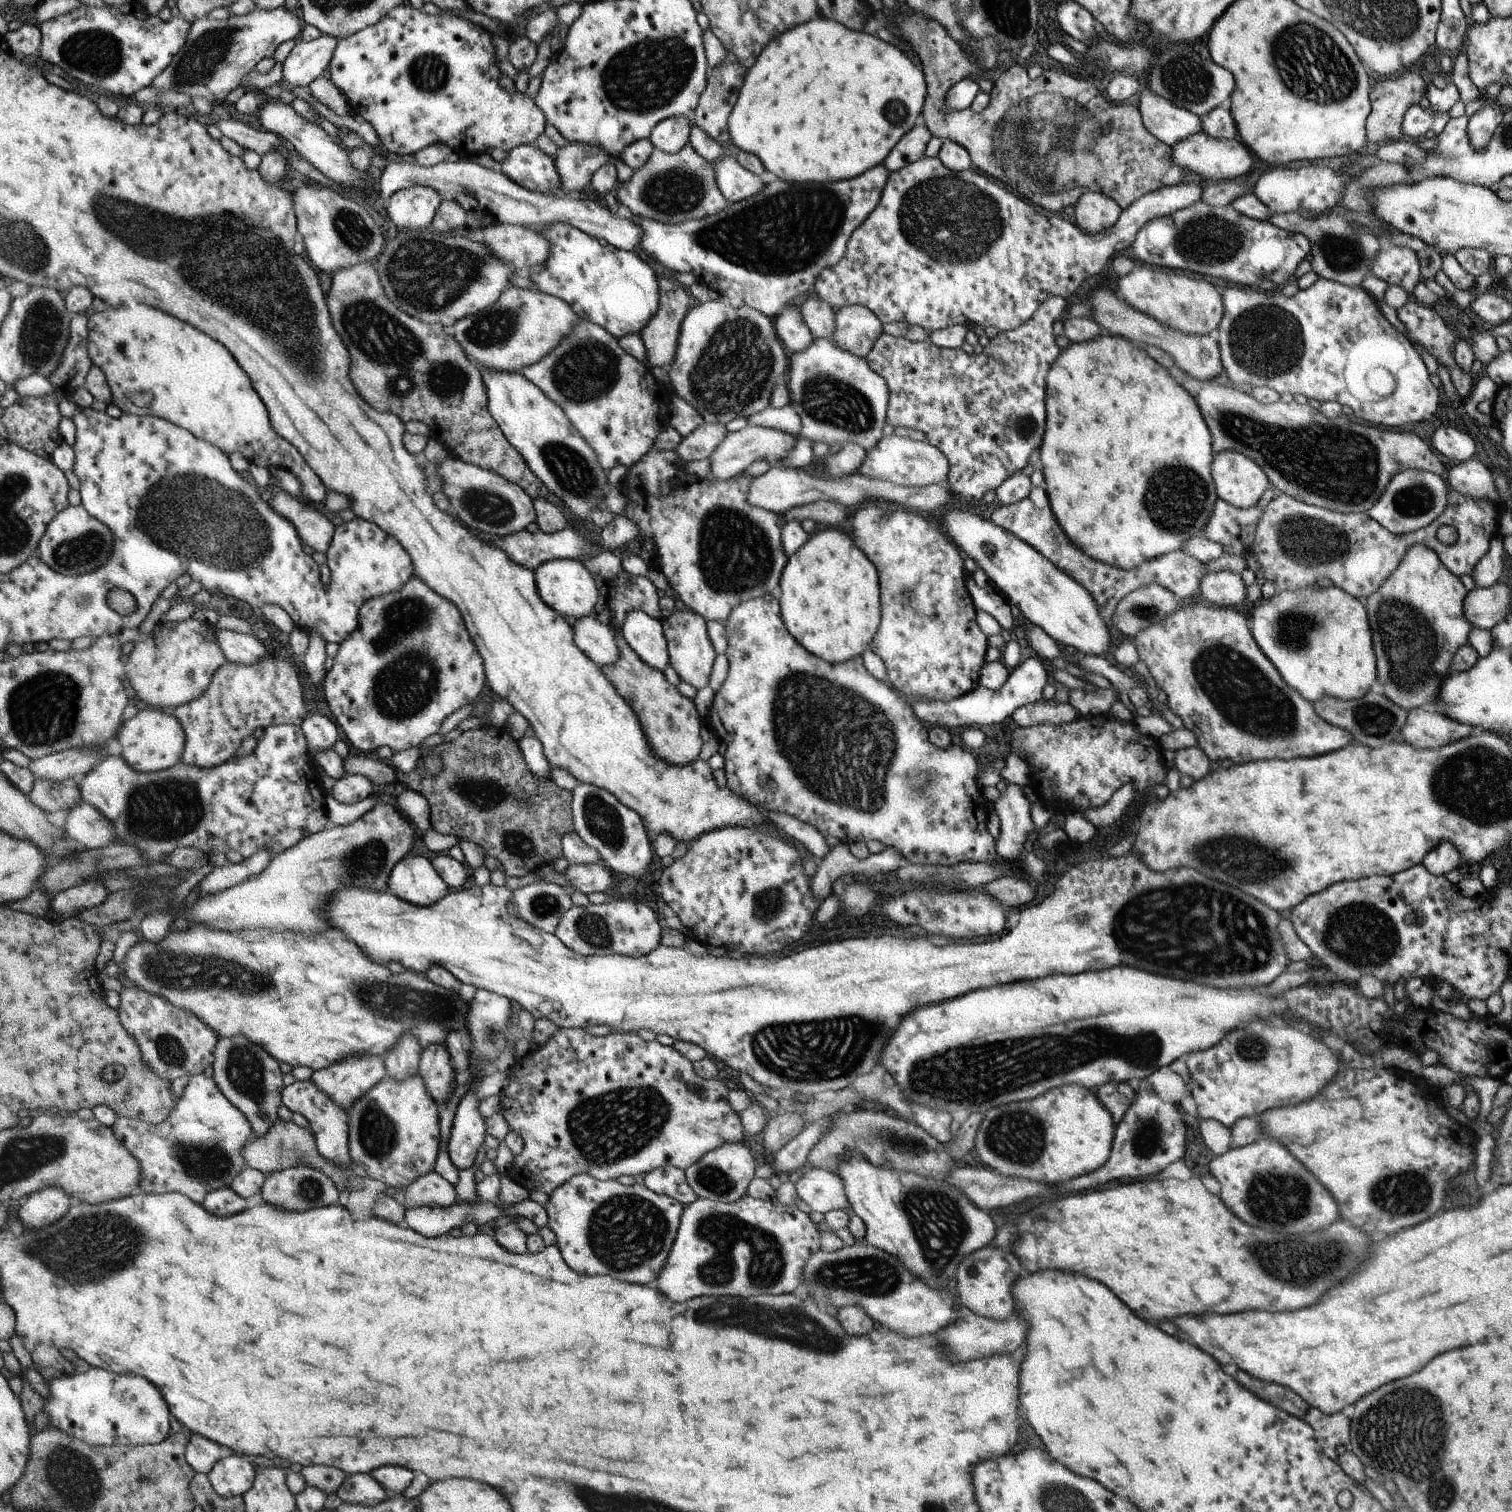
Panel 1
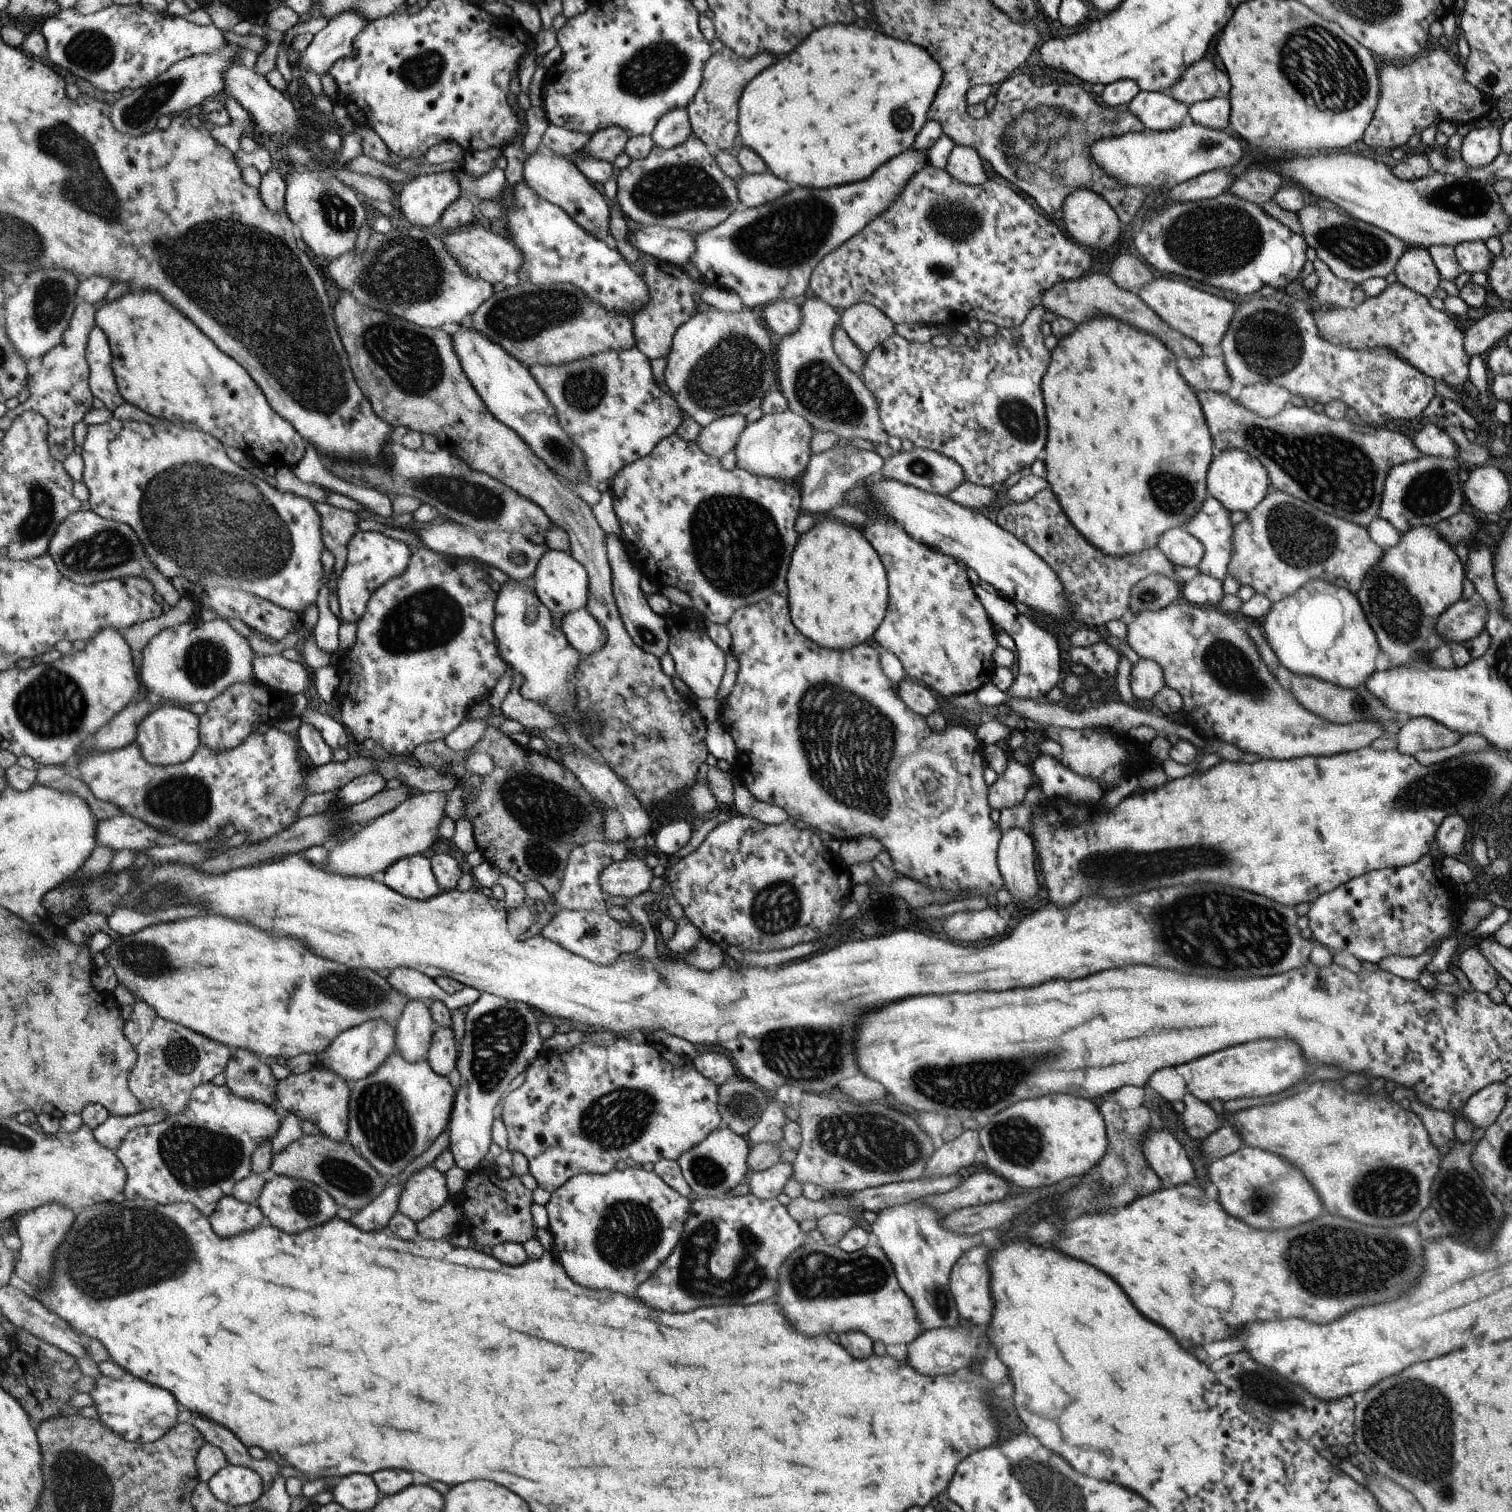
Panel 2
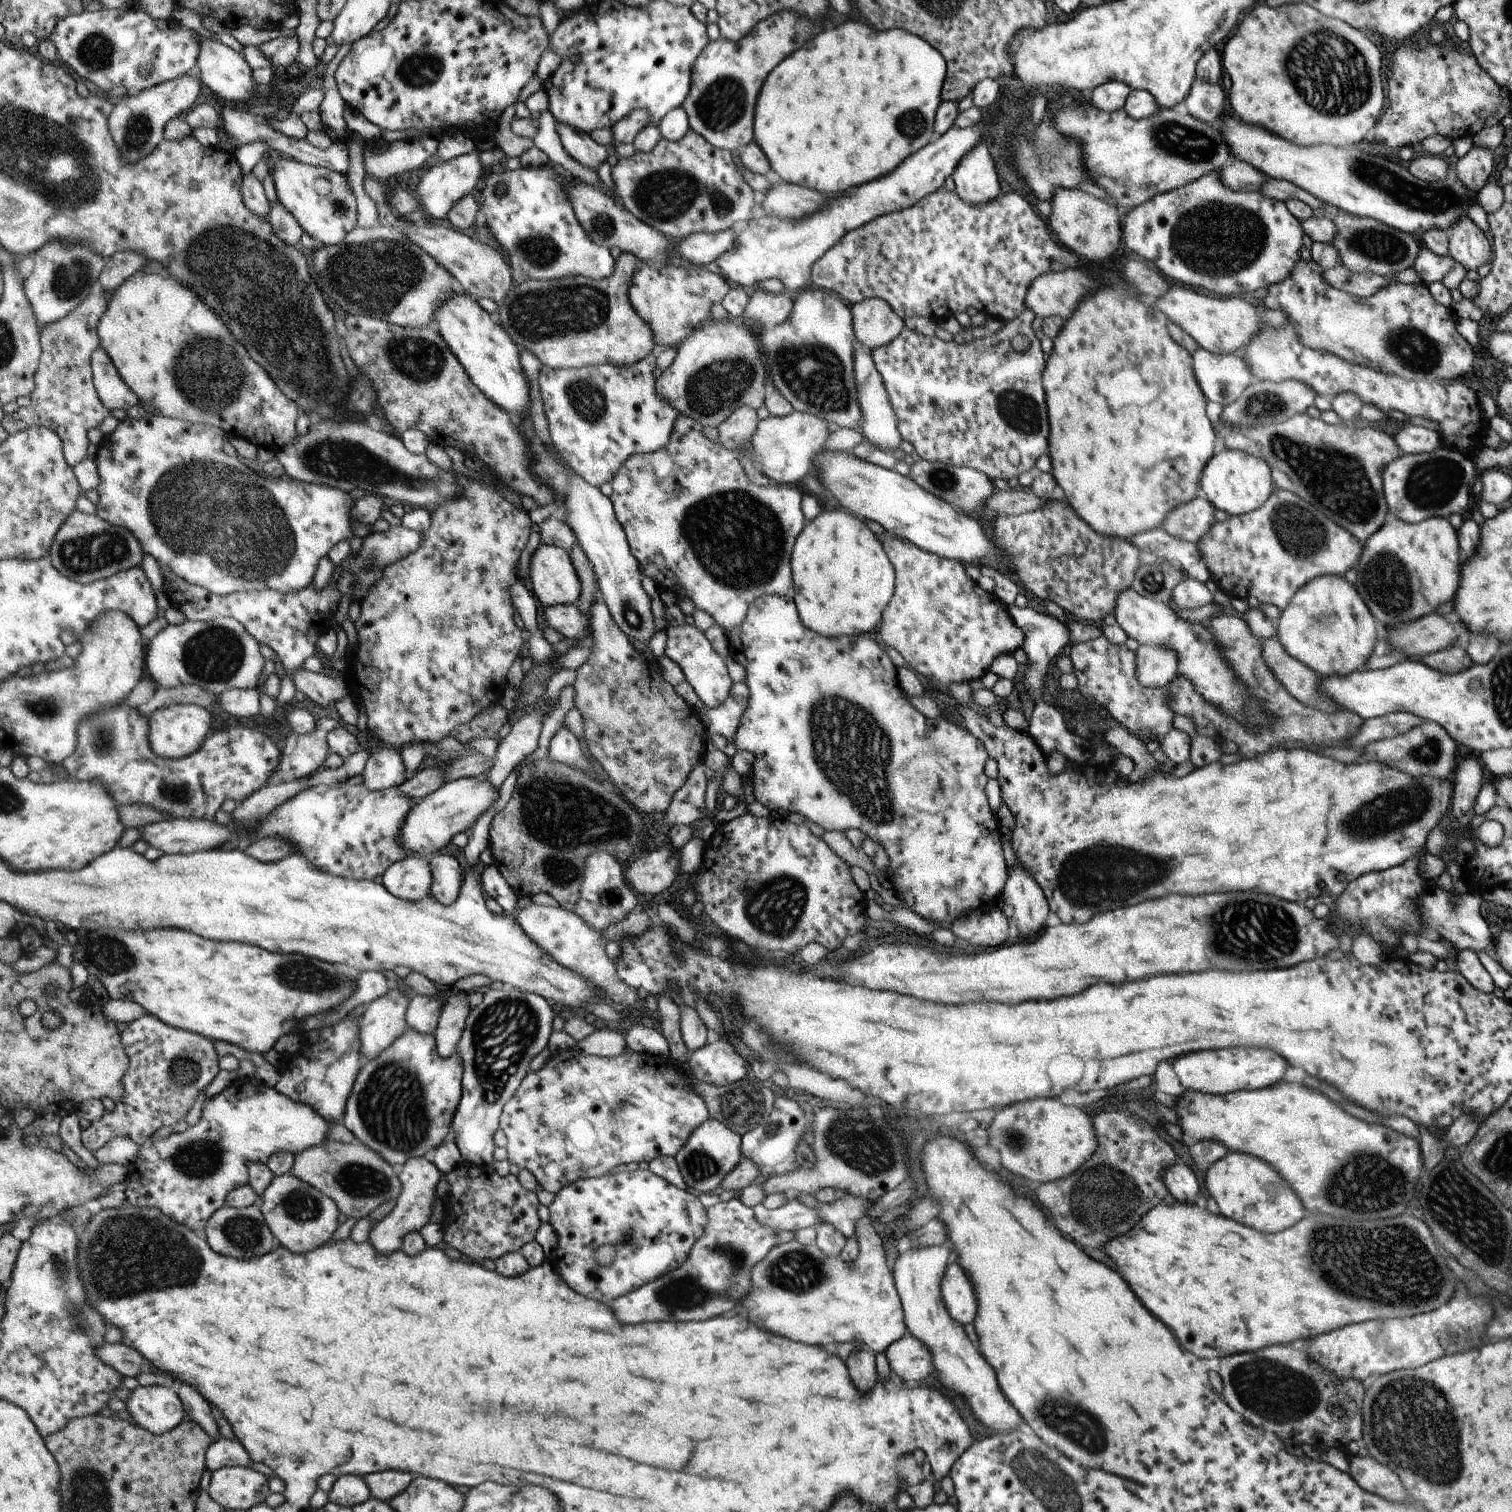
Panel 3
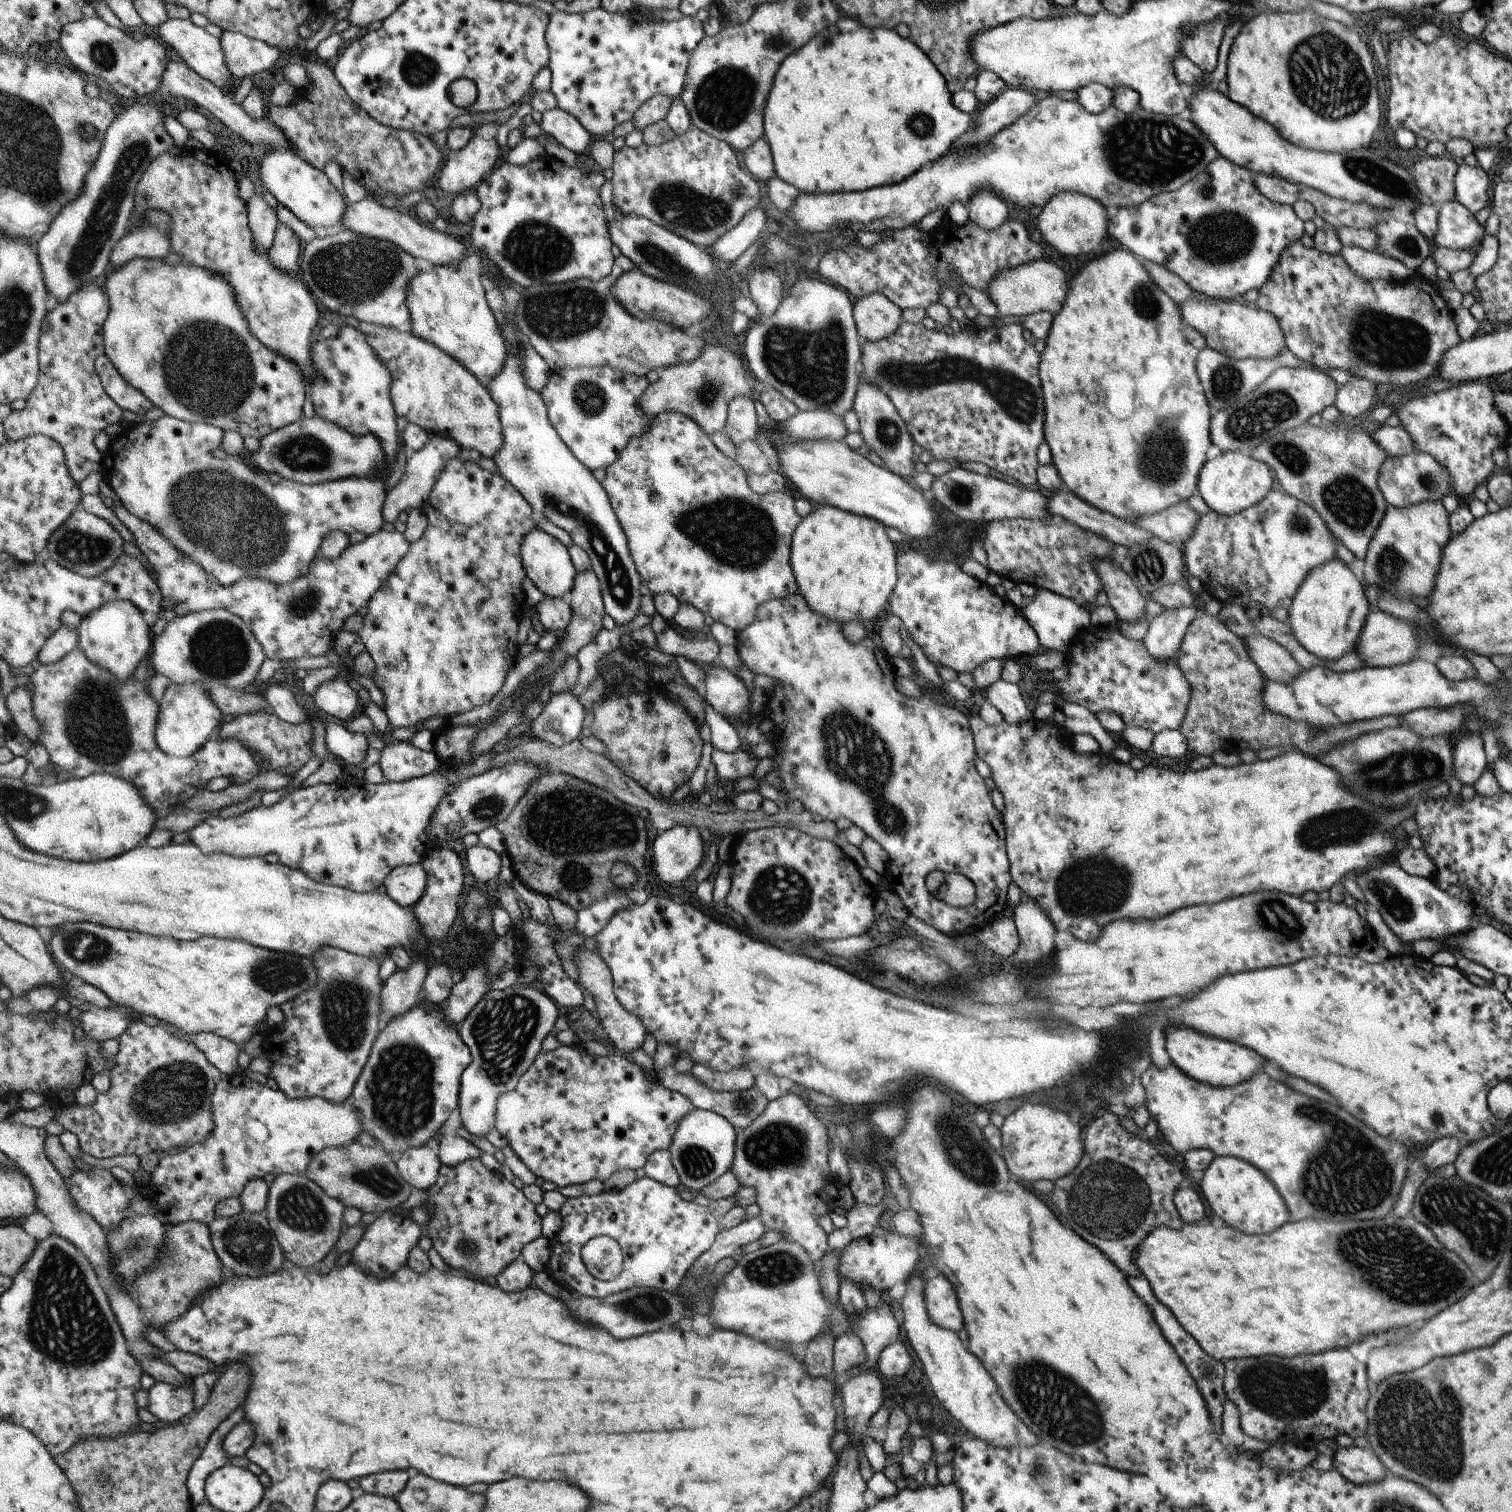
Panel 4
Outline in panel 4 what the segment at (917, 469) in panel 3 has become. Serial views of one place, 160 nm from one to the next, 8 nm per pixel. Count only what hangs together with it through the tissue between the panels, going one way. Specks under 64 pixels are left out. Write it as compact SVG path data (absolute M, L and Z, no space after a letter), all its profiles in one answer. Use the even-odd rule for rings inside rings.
M962 467L955 468L946 475L935 477L929 495L935 498L962 520L979 521L986 524L990 521L1003 519L1048 519L1052 518L1049 511L1049 495L1039 488L1022 488L1016 482L980 475Z

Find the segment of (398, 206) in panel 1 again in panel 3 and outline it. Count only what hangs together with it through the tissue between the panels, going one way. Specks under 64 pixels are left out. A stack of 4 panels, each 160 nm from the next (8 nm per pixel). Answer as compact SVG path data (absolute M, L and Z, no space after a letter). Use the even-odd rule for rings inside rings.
M474 150L468 155L458 156L458 158L448 160L443 164L430 166L428 171L423 172L416 189L417 199L420 201L426 217L432 222L446 220L454 204L479 190L479 183L484 176L484 167L480 163L478 150Z

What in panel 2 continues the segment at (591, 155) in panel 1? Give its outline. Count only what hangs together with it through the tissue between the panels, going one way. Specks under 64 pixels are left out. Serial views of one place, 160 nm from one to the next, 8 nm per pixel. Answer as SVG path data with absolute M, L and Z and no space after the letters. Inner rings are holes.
M613 125L593 134L585 146L576 153L588 153L613 163L620 154L625 152L629 138L629 134L620 125Z

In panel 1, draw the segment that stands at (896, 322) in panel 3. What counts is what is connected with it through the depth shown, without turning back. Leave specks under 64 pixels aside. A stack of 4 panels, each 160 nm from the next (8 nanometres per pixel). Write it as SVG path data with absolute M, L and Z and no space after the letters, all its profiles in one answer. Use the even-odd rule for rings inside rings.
M852 305L835 311L837 328L832 340L840 348L864 358L876 346L878 338L885 334L882 327L883 322L871 309L864 305Z

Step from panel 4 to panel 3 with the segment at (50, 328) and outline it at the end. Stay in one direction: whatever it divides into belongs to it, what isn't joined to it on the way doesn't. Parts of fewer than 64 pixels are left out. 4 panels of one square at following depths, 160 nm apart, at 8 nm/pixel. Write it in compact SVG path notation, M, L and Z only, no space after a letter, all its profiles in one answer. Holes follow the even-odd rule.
M95 291L65 319L43 328L41 367L37 373L37 389L31 397L32 402L14 414L5 414L2 422L8 435L28 426L52 429L61 438L65 460L70 466L88 457L90 444L86 434L90 428L98 429L102 420L108 418L111 412L98 397L96 384L92 384L92 357L101 345L99 327L107 307L109 303L106 298Z

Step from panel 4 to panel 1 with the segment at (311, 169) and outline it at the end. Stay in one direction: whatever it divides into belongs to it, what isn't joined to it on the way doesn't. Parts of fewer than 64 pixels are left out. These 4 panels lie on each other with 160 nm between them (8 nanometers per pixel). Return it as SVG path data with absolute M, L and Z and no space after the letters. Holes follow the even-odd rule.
M311 184L296 188L292 196L296 201L301 246L306 248L315 267L337 274L338 270L358 263L368 263L368 260L380 256L382 246L385 246L384 234L360 203L342 196L330 187Z

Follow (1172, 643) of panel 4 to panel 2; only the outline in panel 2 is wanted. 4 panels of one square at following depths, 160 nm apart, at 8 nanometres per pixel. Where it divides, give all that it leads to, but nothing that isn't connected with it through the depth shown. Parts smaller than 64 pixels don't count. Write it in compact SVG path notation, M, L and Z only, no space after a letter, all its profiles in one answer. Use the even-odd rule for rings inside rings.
M1139 658L1138 662L1133 664L1130 686L1135 698L1140 700L1153 698L1164 685L1163 670L1158 663Z

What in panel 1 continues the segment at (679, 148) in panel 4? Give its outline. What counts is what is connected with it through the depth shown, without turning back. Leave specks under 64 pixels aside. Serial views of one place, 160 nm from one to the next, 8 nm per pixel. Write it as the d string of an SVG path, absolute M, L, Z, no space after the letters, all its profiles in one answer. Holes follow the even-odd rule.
M690 142L676 154L663 153L654 149L644 166L635 170L628 181L616 188L615 198L619 204L626 206L632 216L638 219L650 219L660 222L684 222L692 219L704 219L716 215L729 206L729 201L717 185L717 173L709 161L702 157Z

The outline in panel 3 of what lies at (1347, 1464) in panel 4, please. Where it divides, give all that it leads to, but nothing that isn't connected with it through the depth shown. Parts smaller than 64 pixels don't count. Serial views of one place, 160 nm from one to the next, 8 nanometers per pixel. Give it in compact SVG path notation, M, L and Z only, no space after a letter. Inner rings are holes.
M1349 1456L1349 1475L1364 1490L1377 1494L1389 1501L1407 1503L1406 1490L1399 1476L1385 1464L1372 1456Z

